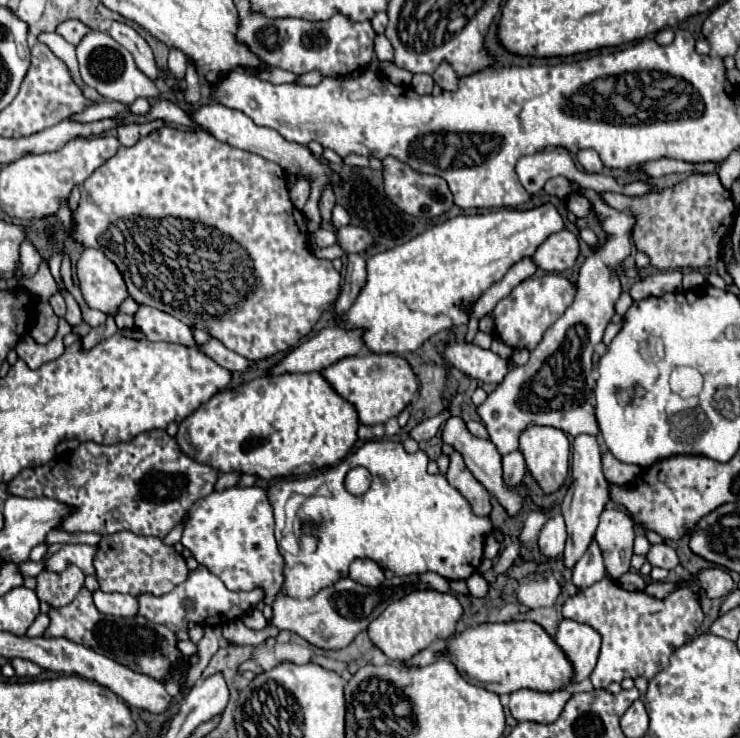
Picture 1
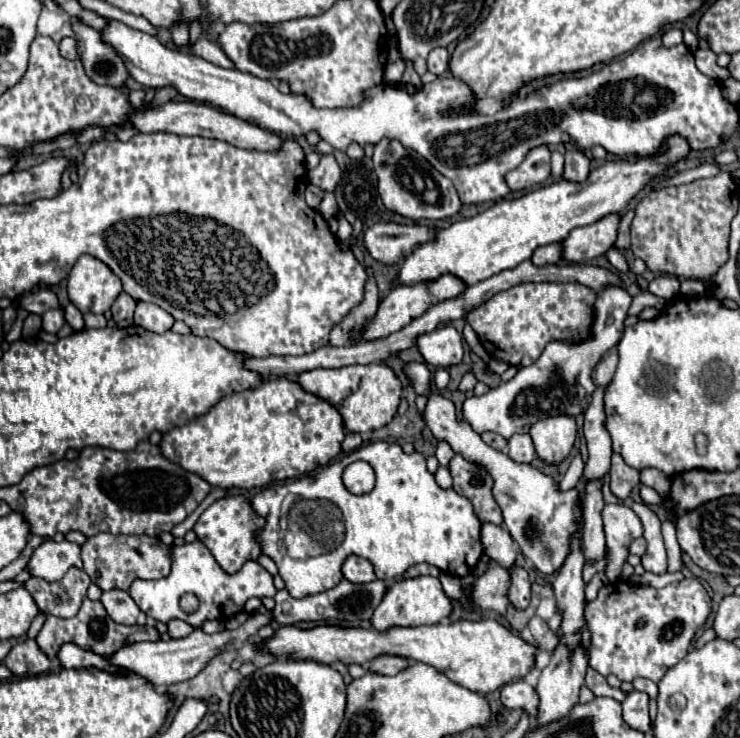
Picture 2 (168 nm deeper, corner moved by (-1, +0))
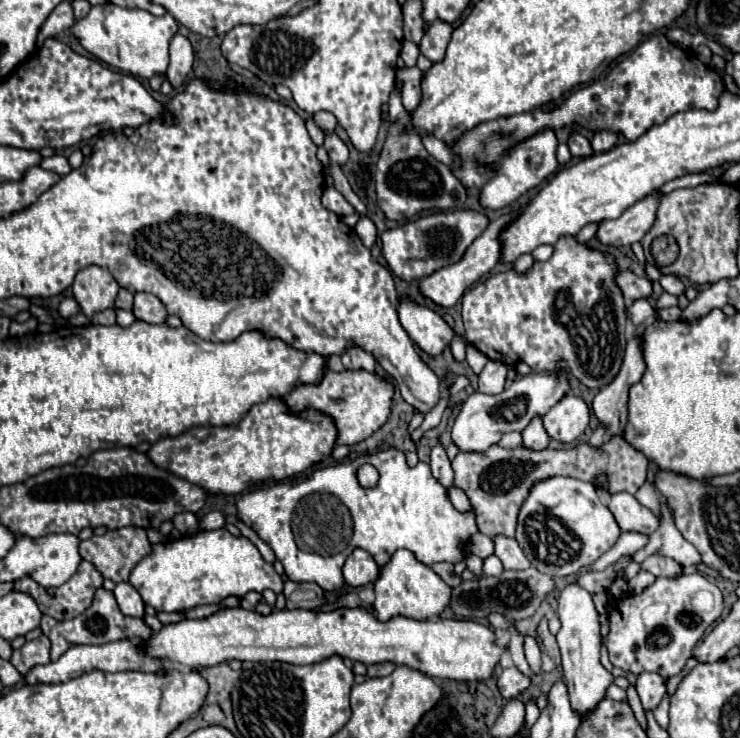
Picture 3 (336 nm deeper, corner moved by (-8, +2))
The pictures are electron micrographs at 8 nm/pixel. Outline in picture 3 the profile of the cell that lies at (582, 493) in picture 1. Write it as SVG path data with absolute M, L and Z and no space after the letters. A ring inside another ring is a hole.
M576 583L568 585L558 597L558 617L562 627L556 637L562 653L564 681L570 693L572 709L580 715L580 719L584 719L592 709L596 709L596 705L606 697L606 689L614 683L612 673L600 663L600 627L592 595Z

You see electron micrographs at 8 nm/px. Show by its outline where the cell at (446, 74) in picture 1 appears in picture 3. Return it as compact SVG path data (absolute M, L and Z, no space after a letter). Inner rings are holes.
M434 21L432 25L428 25L422 41L420 41L420 53L424 57L428 57L432 63L442 61L444 59L444 51L450 43L450 35L452 35L452 25L448 25L446 21Z

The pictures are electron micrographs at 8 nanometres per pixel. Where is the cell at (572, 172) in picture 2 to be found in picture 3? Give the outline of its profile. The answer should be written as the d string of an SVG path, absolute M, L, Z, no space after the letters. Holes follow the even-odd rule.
M572 133L570 139L568 139L568 147L570 147L574 157L588 157L588 155L592 155L590 141L582 133Z

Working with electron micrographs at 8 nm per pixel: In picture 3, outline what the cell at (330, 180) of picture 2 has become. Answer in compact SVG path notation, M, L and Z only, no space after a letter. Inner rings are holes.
M336 133L326 135L324 147L326 147L332 163L338 163L338 165L344 165L346 163L346 159L348 159L348 147L344 145L344 141Z

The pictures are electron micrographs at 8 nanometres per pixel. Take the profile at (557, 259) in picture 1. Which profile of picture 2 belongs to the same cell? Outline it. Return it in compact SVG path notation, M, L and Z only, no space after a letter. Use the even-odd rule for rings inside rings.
M607 215L597 223L577 227L569 233L567 239L561 241L563 259L569 263L585 263L593 257L603 255L609 247L613 247L617 239L617 215Z

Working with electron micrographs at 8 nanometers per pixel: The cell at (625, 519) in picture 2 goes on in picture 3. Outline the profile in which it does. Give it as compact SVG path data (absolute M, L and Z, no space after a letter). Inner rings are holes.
M614 493L608 501L608 509L616 517L622 531L652 535L660 525L660 519L648 507L640 505L630 493Z

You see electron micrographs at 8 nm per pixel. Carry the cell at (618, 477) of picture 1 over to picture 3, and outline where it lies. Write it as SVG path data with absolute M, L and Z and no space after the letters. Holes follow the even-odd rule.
M622 435L604 441L600 447L592 447L590 443L578 443L576 447L570 449L534 451L528 447L504 449L500 445L492 445L486 453L458 453L456 459L452 461L454 485L468 495L474 507L478 531L490 537L496 535L514 537L520 505L528 497L532 485L548 477L562 475L594 483L598 475L604 475L606 493L620 493L620 491L636 493L638 487L646 481L646 467L648 459L644 457L644 453L628 445Z

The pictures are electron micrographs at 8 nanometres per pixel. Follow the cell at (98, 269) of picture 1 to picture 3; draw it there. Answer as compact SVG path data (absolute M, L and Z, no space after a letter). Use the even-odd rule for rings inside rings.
M90 265L76 275L72 289L74 299L82 307L82 313L90 319L94 313L114 307L114 299L120 285L116 283L116 279L110 275L108 269Z

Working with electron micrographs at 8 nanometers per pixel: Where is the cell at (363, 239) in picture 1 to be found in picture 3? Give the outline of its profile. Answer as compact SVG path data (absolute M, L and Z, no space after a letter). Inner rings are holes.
M462 209L462 211L438 211L430 213L426 217L418 217L414 221L408 221L396 229L388 229L382 233L382 253L388 261L388 267L394 275L398 275L404 281L424 279L432 275L436 269L454 265L460 261L468 245L482 235L482 231L488 227L488 217L480 211Z

